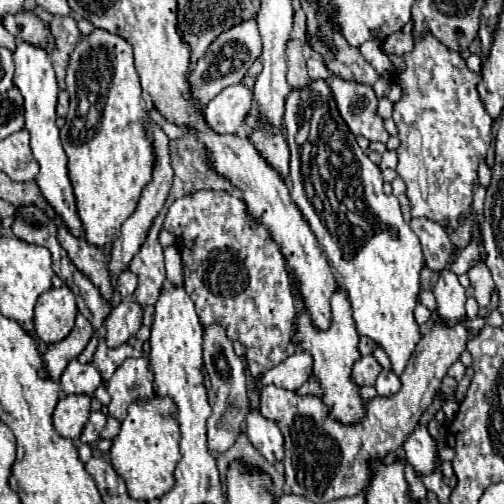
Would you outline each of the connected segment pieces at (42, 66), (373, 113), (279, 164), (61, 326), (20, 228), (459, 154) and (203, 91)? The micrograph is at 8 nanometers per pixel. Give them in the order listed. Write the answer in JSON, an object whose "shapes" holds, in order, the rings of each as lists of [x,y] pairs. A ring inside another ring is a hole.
{"shapes":[[[[17,44],[17,50],[13,52],[15,56],[15,86],[19,88],[23,100],[25,100],[25,128],[31,134],[31,150],[35,160],[39,162],[41,170],[37,174],[37,186],[43,194],[43,198],[49,202],[49,206],[61,216],[63,224],[67,226],[67,230],[77,236],[77,238],[85,238],[85,228],[79,220],[77,214],[77,204],[75,204],[75,196],[73,196],[73,188],[67,176],[67,156],[63,152],[61,140],[59,140],[59,128],[55,124],[57,116],[55,116],[55,104],[57,104],[57,80],[55,80],[55,70],[51,66],[51,58],[45,50],[31,46],[31,44]]],[[[333,76],[329,88],[341,118],[355,136],[387,142],[389,134],[383,126],[383,118],[377,114],[377,96],[371,86]]],[[[249,114],[247,116],[247,124],[253,130],[253,134],[249,136],[251,142],[257,146],[257,150],[261,152],[261,156],[283,176],[283,180],[287,180],[289,176],[289,148],[285,142],[285,134],[277,134],[277,130],[265,130],[265,126],[261,126],[261,122],[257,122],[257,114]]],[[[65,284],[61,288],[51,288],[41,294],[35,304],[35,332],[47,344],[59,342],[73,330],[75,316],[75,294]]],[[[35,206],[19,208],[19,212],[15,216],[15,224],[13,224],[13,234],[27,244],[45,246],[53,256],[53,270],[59,274],[61,246],[55,238],[57,226],[49,216],[43,214],[43,210],[39,210]]],[[[431,34],[423,36],[421,42],[413,48],[413,52],[403,56],[407,68],[397,76],[403,86],[403,98],[395,104],[393,120],[399,130],[401,146],[397,148],[399,164],[397,174],[407,184],[407,196],[411,200],[411,216],[413,218],[429,218],[435,222],[449,222],[457,226],[457,220],[465,210],[471,208],[473,184],[477,182],[477,164],[485,158],[489,142],[491,142],[491,124],[493,120],[483,108],[483,102],[477,94],[477,84],[481,80],[479,74],[469,72],[465,60],[459,52],[447,50],[441,46]]],[[[245,20],[225,32],[221,32],[213,44],[209,46],[209,50],[197,60],[195,68],[189,74],[189,82],[191,82],[191,94],[193,98],[205,106],[207,102],[211,102],[223,88],[231,86],[231,84],[239,84],[243,80],[243,76],[247,74],[247,70],[251,68],[251,64],[261,56],[261,36],[257,30],[257,22]]]]}

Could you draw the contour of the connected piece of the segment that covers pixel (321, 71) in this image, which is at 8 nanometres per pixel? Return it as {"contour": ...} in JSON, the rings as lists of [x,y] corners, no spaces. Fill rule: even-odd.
{"contour":[[[309,56],[309,60],[307,60],[307,70],[309,70],[309,76],[313,78],[313,80],[327,80],[329,76],[333,76],[329,70],[327,70],[327,66],[325,66],[325,62],[321,60],[321,56]]]}

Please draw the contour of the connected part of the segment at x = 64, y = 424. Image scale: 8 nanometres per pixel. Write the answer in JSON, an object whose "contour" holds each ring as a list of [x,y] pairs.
{"contour":[[[73,394],[63,400],[59,400],[55,412],[53,412],[53,426],[59,436],[77,440],[89,420],[89,402],[91,398],[87,394]]]}

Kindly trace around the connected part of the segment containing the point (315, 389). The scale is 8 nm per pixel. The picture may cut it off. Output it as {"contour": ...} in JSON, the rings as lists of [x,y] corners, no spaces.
{"contour":[[[310,378],[305,384],[303,384],[303,386],[301,386],[301,388],[296,390],[296,392],[301,396],[310,394],[321,397],[323,394],[323,390],[319,383],[316,382],[313,378]]]}

